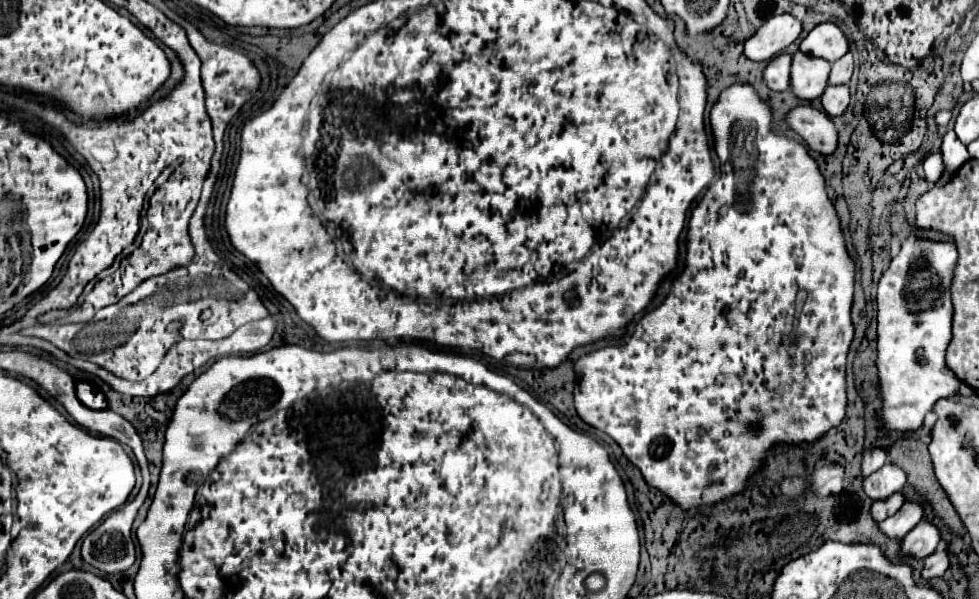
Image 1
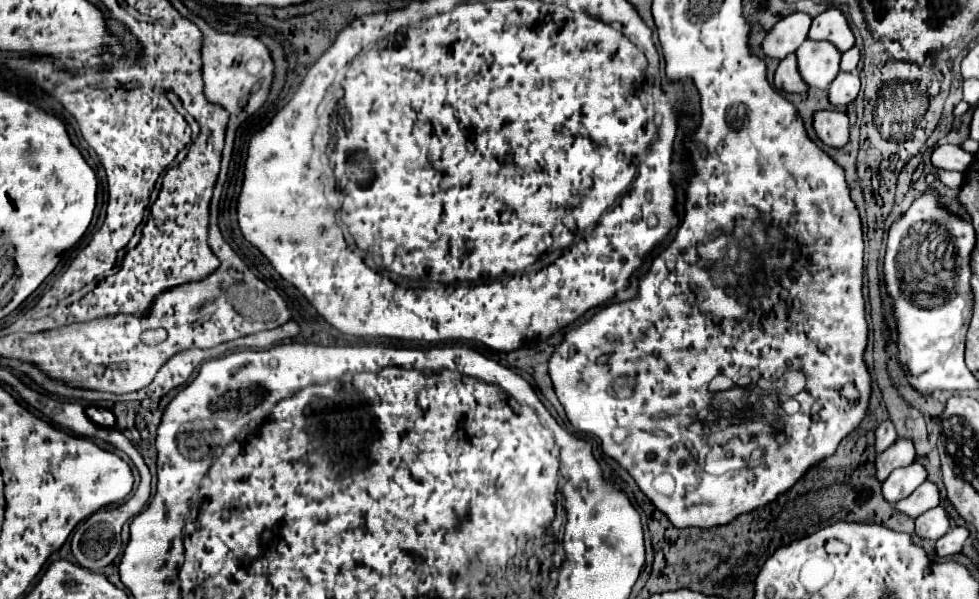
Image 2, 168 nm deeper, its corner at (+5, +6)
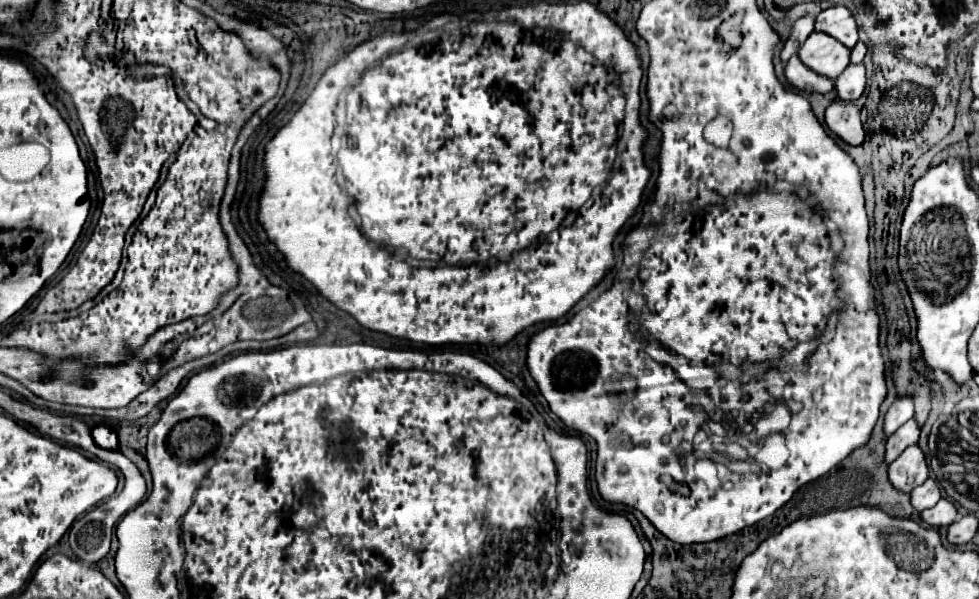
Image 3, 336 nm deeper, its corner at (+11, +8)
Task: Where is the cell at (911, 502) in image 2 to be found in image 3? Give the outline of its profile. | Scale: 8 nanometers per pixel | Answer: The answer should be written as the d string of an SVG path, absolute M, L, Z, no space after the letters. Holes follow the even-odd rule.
M931 477L911 491L911 505L915 511L923 511L927 507L933 507L939 499L941 499L939 487L937 487L935 479L931 479Z

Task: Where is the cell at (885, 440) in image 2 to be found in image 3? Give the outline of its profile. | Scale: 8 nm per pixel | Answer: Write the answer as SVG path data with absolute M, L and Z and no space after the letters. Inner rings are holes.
M903 397L903 399L897 399L889 411L885 413L885 419L883 419L883 431L885 435L893 435L903 423L907 423L909 419L913 417L913 401L909 397Z

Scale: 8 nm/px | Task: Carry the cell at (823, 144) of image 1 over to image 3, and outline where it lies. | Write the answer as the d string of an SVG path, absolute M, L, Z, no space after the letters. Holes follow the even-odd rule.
M831 103L825 109L827 129L849 145L861 145L865 139L859 109L853 103Z

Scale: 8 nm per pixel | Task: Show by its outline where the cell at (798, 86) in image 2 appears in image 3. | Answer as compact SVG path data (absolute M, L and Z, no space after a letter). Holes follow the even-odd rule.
M793 55L787 65L785 65L785 79L789 85L793 85L799 91L807 91L807 93L829 93L833 91L833 81L829 81L827 77L821 77L817 73L813 73L811 69L807 69L797 55Z

